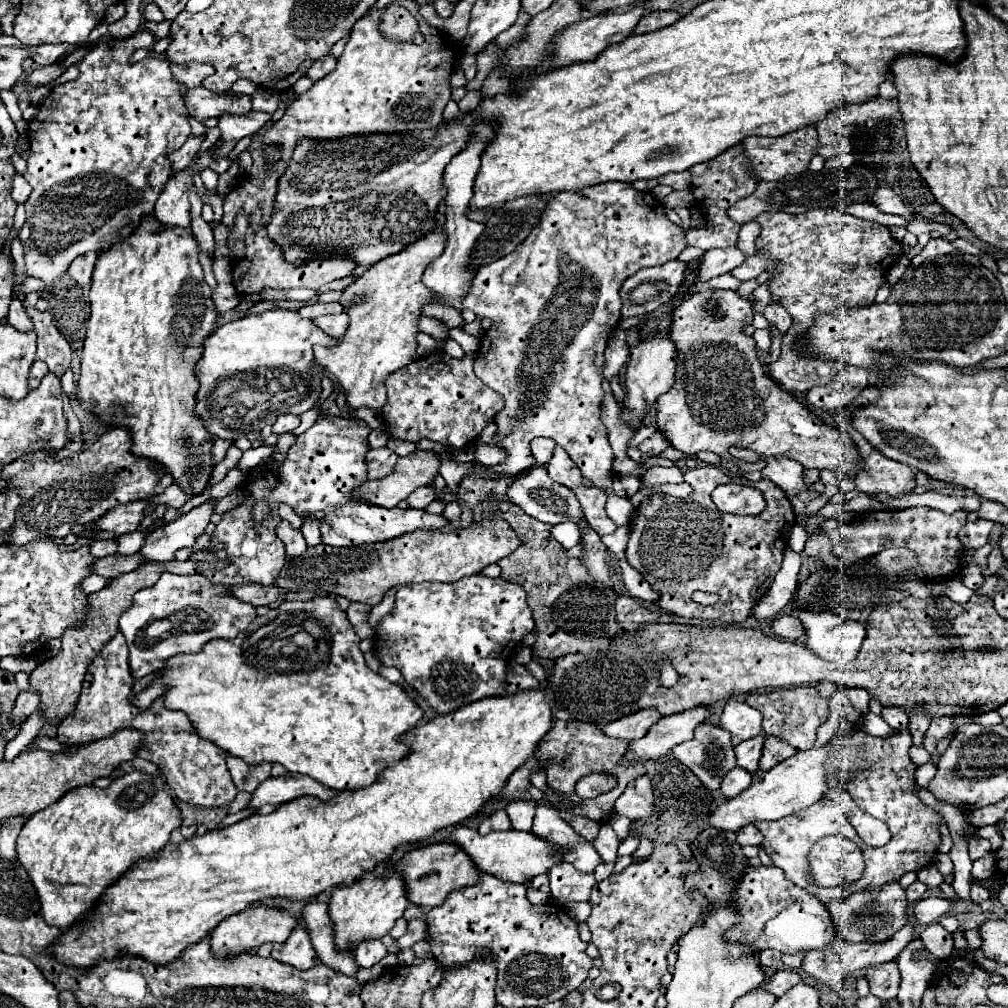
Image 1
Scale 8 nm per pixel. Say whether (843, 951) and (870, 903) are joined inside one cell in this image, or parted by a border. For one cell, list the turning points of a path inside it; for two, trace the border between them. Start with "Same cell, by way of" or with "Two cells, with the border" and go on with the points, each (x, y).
Two cells, with the border (837, 941), (851, 942), (854, 944), (862, 942), (886, 943), (888, 940), (893, 939), (894, 934), (896, 934), (896, 932), (899, 932), (911, 919)

